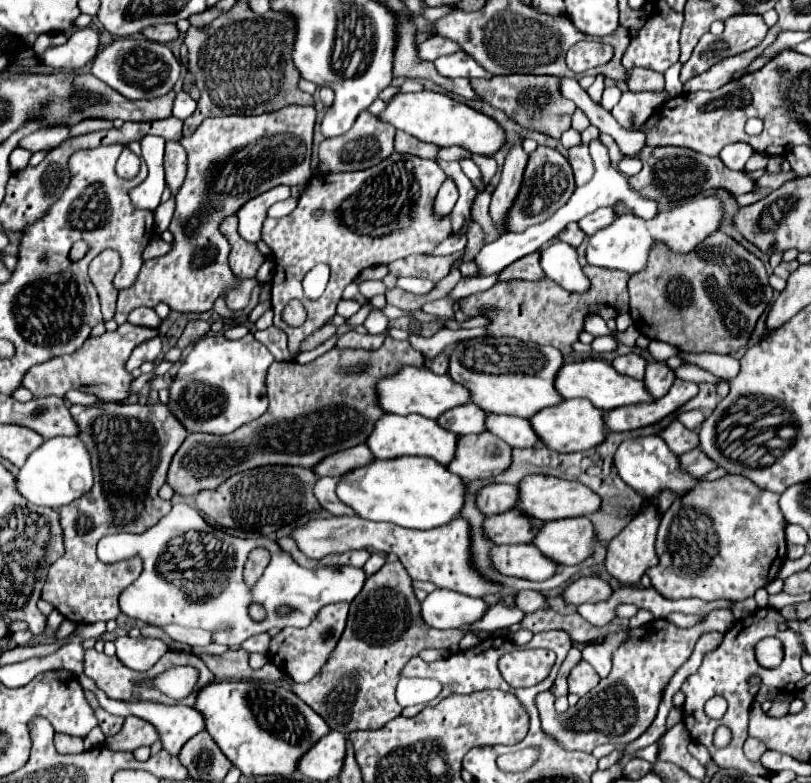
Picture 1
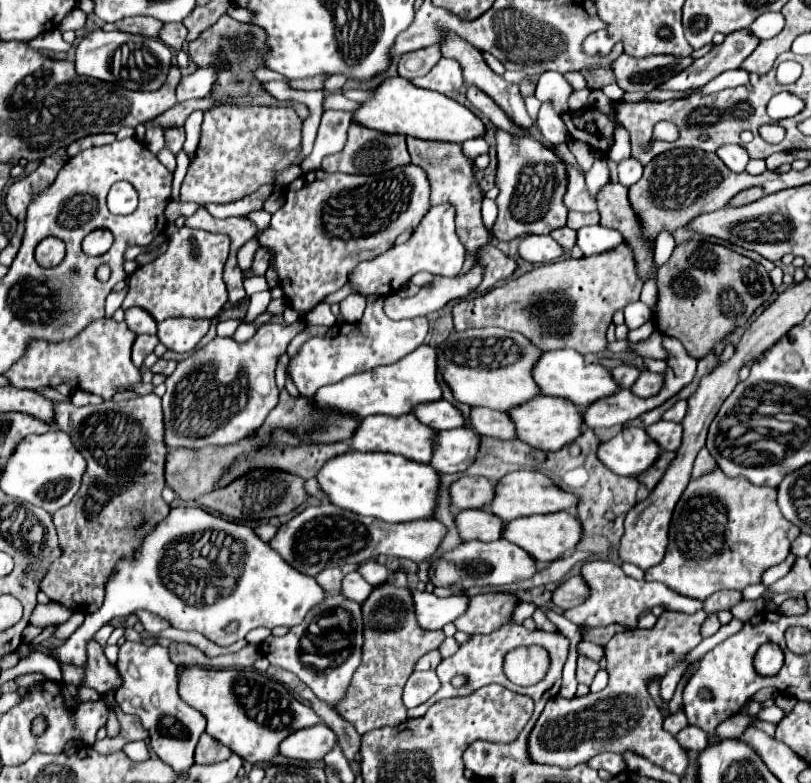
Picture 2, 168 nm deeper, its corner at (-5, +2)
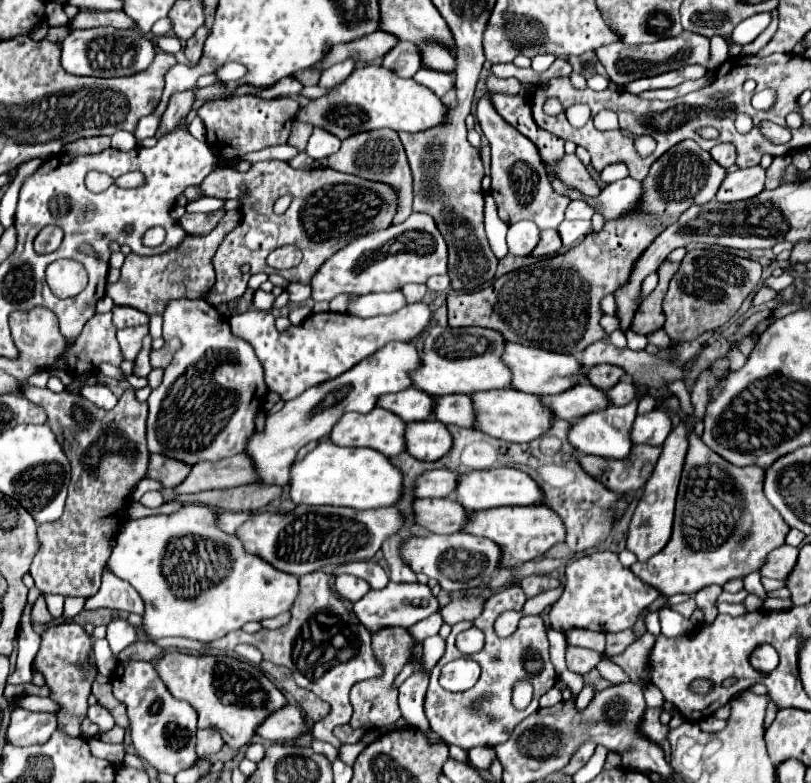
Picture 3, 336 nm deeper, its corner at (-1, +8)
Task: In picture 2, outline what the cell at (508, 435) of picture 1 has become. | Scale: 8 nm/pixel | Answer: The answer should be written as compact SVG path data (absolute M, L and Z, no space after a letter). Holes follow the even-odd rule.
M472 407L470 423L484 437L516 439L516 427L508 413L492 411L492 409L484 409L484 407Z

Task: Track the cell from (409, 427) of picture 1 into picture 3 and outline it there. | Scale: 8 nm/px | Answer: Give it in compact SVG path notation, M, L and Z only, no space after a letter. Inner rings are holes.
M378 407L364 415L342 415L332 427L330 439L340 447L368 447L390 457L404 451L404 427L406 423L398 415Z

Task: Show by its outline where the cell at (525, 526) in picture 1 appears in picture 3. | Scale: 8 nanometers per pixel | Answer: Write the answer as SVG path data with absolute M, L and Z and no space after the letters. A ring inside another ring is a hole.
M416 499L414 505L414 523L426 527L432 533L456 533L464 529L468 513L454 499Z

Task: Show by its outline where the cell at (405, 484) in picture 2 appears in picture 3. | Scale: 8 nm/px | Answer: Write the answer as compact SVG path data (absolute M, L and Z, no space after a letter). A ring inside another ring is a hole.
M330 439L318 441L318 445L290 469L290 501L294 505L336 505L352 509L376 509L394 505L402 493L402 475L396 471L384 455L372 449L344 449L336 447Z

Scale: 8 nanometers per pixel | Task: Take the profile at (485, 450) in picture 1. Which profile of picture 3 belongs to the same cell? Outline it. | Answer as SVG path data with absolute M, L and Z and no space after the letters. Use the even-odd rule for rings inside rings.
M436 419L406 423L404 439L406 453L422 461L436 461L452 447L452 435L444 423L436 423Z

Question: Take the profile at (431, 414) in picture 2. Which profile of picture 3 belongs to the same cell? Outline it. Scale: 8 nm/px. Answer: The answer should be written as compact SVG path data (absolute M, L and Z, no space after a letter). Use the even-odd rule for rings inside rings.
M408 387L398 393L382 395L376 401L376 407L382 407L404 421L424 421L432 415L432 397L416 391L416 387Z

